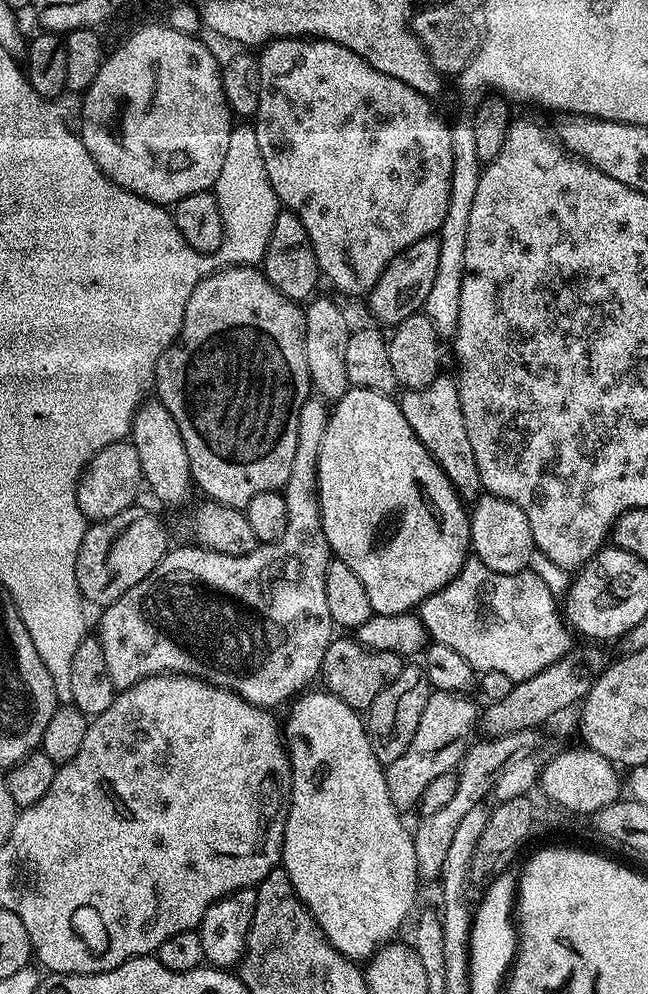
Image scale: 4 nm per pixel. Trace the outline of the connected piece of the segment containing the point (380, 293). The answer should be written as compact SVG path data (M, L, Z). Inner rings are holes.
M439 235L427 236L411 244L405 252L400 252L388 263L386 270L366 297L366 303L381 320L381 325L395 326L425 307L427 296L438 277L439 244Z

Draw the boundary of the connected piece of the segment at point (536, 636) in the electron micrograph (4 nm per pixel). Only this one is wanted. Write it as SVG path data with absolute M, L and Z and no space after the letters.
M475 558L465 560L462 570L449 584L426 597L418 606L418 615L427 635L435 643L450 646L450 650L462 654L462 658L466 658L466 662L477 673L498 670L513 682L534 678L534 674L558 662L558 658L566 655L574 644L559 612L557 597L538 578L538 574L529 570L502 574L490 570L490 566Z

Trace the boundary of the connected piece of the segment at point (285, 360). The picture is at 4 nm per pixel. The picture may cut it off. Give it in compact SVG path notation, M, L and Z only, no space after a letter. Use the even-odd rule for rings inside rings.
M229 266L221 268L207 276L194 288L190 302L186 304L186 314L182 322L182 330L176 336L176 342L164 353L156 367L154 392L159 403L174 414L174 422L178 422L178 430L182 430L182 442L186 442L186 454L190 458L190 470L195 487L200 488L209 497L209 501L227 508L243 510L254 498L254 494L274 492L283 489L290 478L290 466L294 466L294 450L298 450L298 410L302 410L302 402L310 394L308 367L306 366L306 350L304 349L304 308L295 300L287 300L272 283L266 279L263 271L256 266Z

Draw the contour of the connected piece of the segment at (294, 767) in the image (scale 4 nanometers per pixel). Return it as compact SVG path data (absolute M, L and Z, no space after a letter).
M327 690L320 692L305 691L297 695L291 701L292 709L288 712L288 725L283 725L282 739L286 745L288 753L288 767L292 778L292 794L288 802L288 817L284 823L284 848L280 851L282 866L290 878L296 897L308 907L308 913L316 920L316 925L324 931L324 937L331 942L333 949L341 957L347 958L352 962L367 961L375 957L380 949L389 942L397 939L396 931L404 924L404 919L408 915L413 915L412 907L416 904L416 876L418 877L418 865L414 854L414 842L410 828L404 825L401 809L396 807L396 803L390 798L388 783L384 777L385 765L374 758L374 750L370 750L370 738L365 721L361 713L355 708L346 706L337 696L332 695Z

